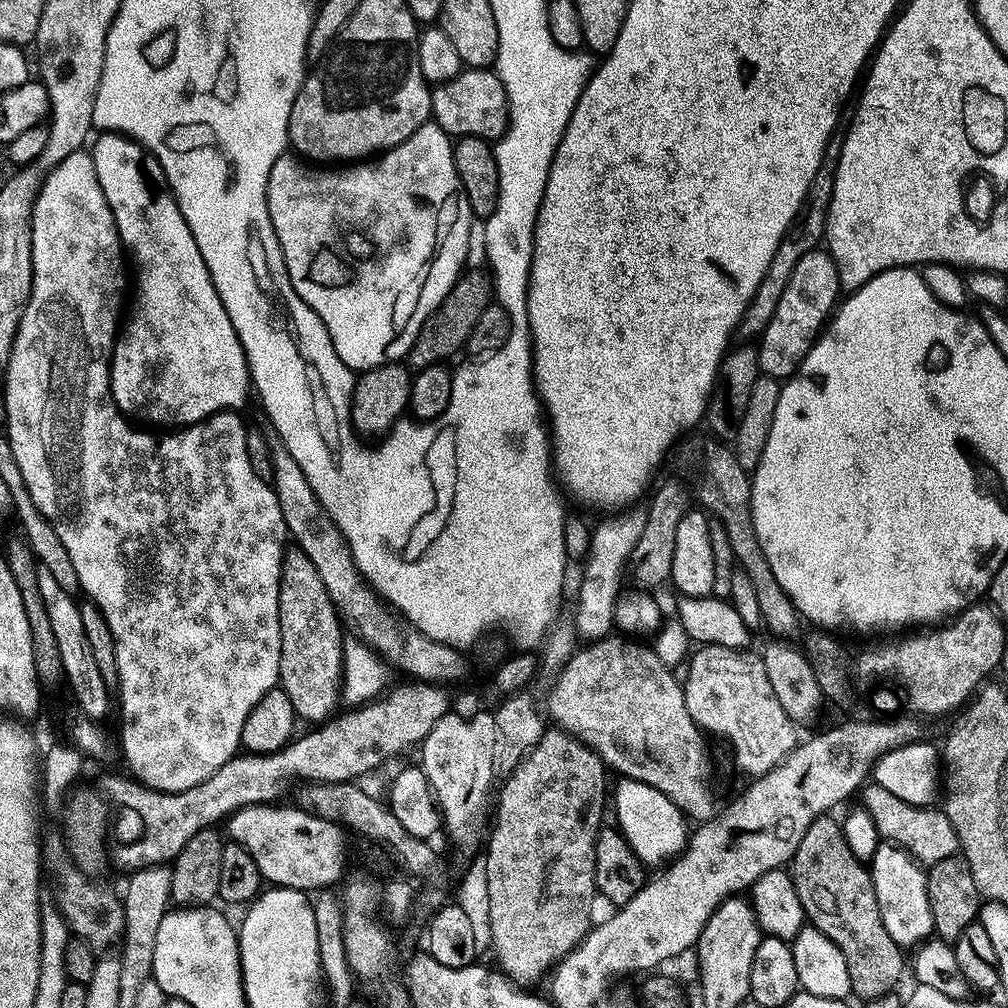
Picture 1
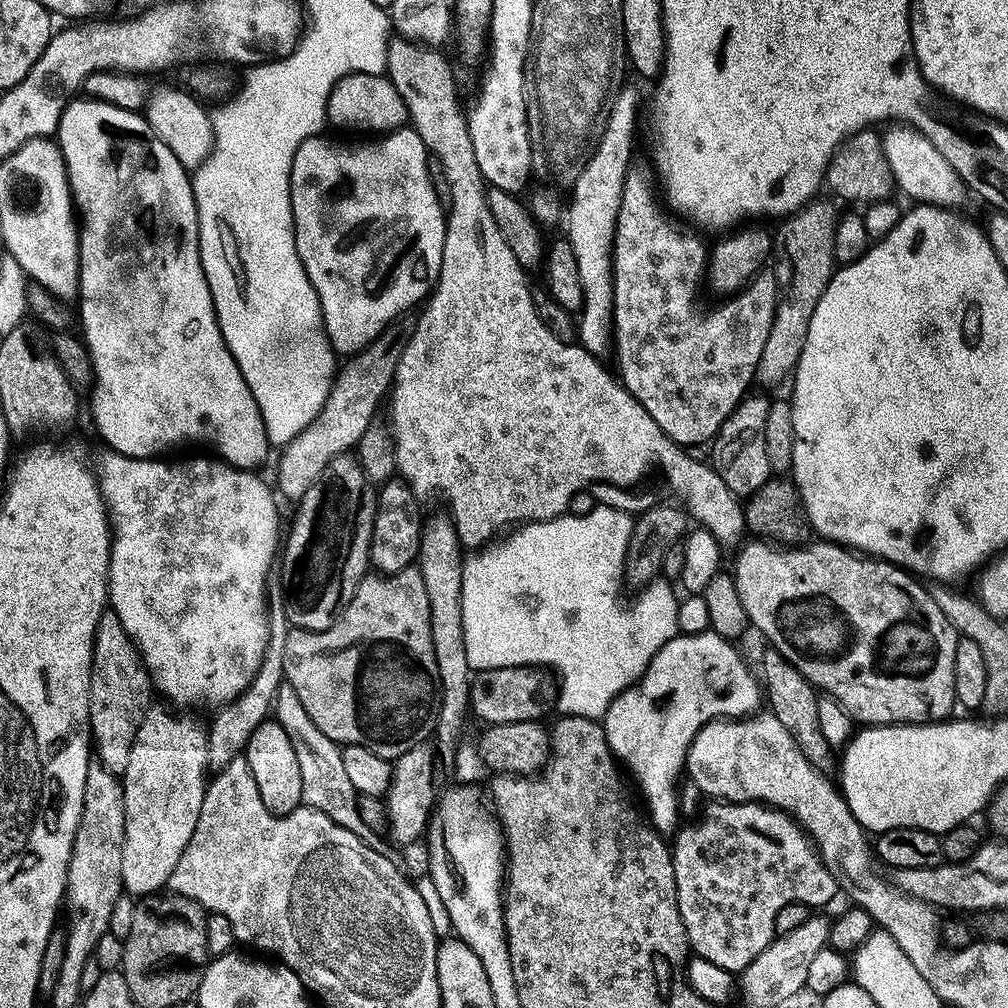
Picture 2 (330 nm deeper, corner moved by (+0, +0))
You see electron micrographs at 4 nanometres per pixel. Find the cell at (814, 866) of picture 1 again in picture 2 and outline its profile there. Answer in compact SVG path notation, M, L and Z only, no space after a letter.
M768 650L764 656L762 680L766 685L767 707L772 715L778 718L778 722L782 722L782 726L786 726L786 734L790 734L794 738L798 750L802 750L802 754L814 768L828 770L831 764L833 767L832 752L834 752L834 748L833 745L826 742L826 738L822 734L822 726L818 726L818 710L816 709L818 694L812 683L782 653L775 650Z

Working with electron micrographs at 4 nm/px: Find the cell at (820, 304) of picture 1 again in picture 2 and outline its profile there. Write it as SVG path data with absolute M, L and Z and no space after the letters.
M629 167L624 180L622 202L616 219L616 237L612 243L615 371L627 392L635 396L650 418L654 418L654 422L676 444L707 445L715 440L726 418L744 399L749 391L748 383L753 383L766 338L770 338L770 326L774 326L780 287L775 271L761 270L748 287L725 299L721 308L714 309L705 320L696 320L696 291L700 284L702 288L706 280L709 245L704 245L703 238L695 236L700 235L695 231L684 232L685 225L673 219L662 207L653 173L649 169L648 173L646 169L636 167Z

